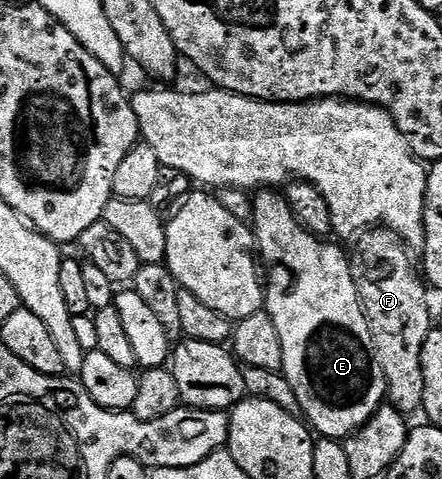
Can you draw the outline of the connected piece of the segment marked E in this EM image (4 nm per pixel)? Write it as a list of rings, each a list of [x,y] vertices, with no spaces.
[[[260,190],[254,200],[255,246],[265,268],[265,309],[269,317],[273,317],[273,325],[277,325],[277,337],[281,337],[281,373],[289,385],[293,385],[293,393],[297,393],[303,410],[302,418],[316,436],[340,441],[349,439],[367,424],[379,407],[384,406],[387,397],[385,373],[381,373],[381,365],[375,360],[373,333],[353,281],[352,260],[350,263],[346,253],[334,247],[331,241],[318,239],[304,229],[278,190]]]

